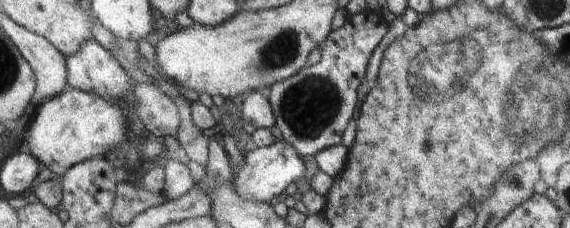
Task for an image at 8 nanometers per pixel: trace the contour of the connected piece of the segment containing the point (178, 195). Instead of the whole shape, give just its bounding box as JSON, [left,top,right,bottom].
[165,159,198,202]

